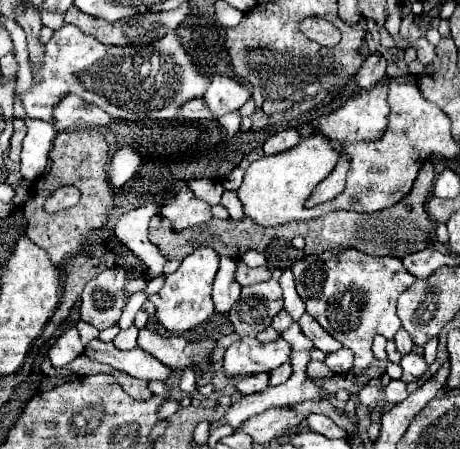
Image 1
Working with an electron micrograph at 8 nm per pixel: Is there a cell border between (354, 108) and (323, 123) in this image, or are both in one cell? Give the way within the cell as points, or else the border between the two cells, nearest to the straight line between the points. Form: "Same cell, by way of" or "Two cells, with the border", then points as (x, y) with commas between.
Same cell, by way of (338, 122)

